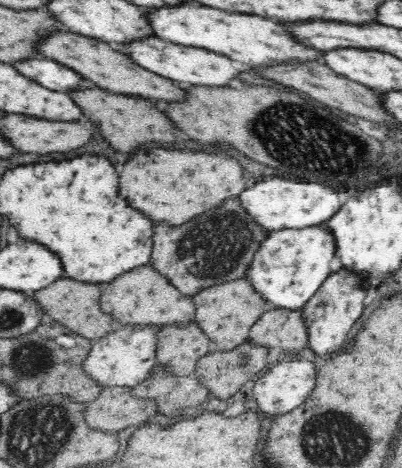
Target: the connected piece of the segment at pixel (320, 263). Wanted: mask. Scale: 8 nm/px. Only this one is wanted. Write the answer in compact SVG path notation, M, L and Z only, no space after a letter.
M318 226L306 230L278 230L260 242L254 254L246 280L266 302L276 308L292 311L300 310L318 290L320 282L326 280L330 270L330 260L334 258L334 242L330 242L330 232Z

